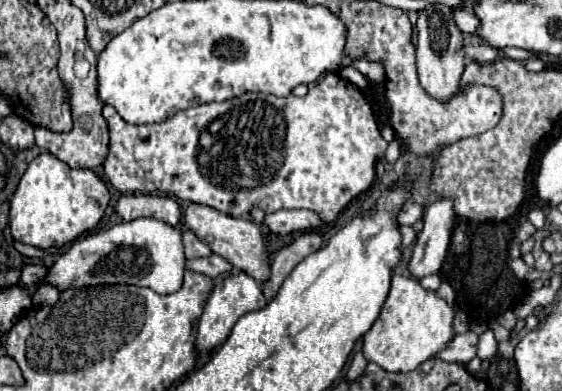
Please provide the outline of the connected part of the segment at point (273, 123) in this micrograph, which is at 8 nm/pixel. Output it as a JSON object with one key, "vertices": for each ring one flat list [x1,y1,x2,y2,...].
{"vertices":[[326,74,326,78,312,86,302,98,248,92,220,104,200,104,180,110,158,124,132,126,108,104,102,108,102,116,110,132,110,148,102,166,104,178,112,188,122,194,136,190,152,194,158,190,180,200,216,208,230,216,242,216,258,206,266,214,282,208,312,210,320,220,334,222,340,210,372,184,376,158,382,158,388,148,368,100,354,84,336,74]]}

